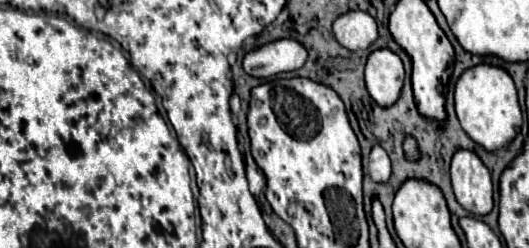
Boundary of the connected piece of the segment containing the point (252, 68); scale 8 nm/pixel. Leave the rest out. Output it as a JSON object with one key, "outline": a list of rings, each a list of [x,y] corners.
{"outline":[[[279,39],[273,43],[267,43],[243,59],[243,69],[251,77],[267,79],[277,73],[287,73],[303,67],[307,61],[307,51],[301,43],[295,39]]]}

